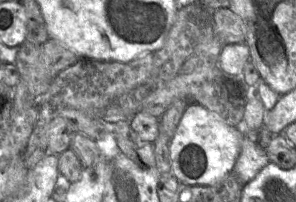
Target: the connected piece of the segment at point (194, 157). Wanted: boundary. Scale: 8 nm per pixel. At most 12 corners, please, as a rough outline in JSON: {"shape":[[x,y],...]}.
{"shape":[[190,102],[169,143],[181,185],[233,172],[237,126]]}

